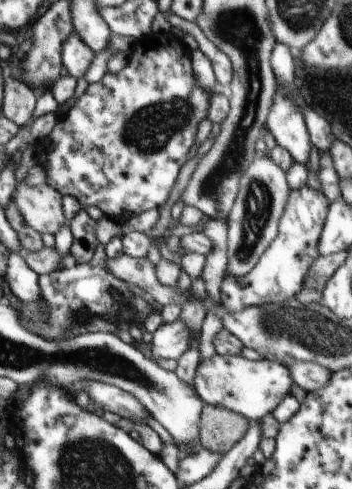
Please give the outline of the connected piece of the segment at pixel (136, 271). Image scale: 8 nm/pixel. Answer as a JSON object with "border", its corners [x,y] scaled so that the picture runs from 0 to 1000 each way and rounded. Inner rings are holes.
{"border":[[[347,519],[330,530],[304,534],[304,552],[335,571],[406,591],[423,611],[446,616],[460,626],[500,620],[517,628],[543,605],[543,589],[534,597],[517,599],[500,585],[460,583],[446,569],[440,542],[418,526],[378,528]]]}

